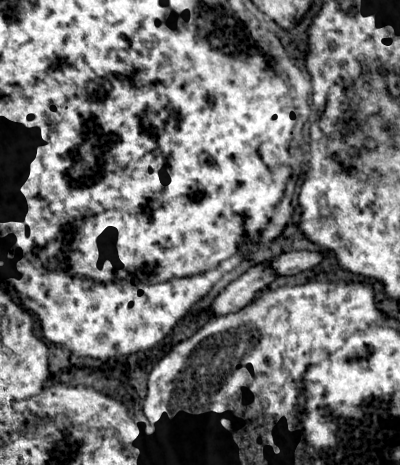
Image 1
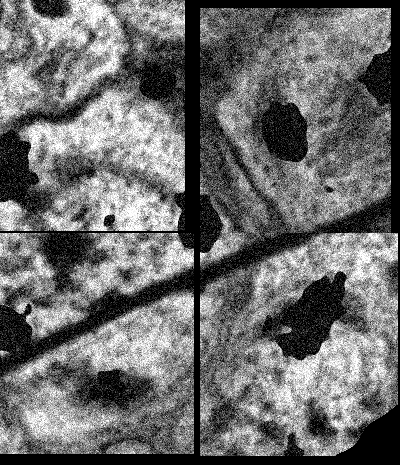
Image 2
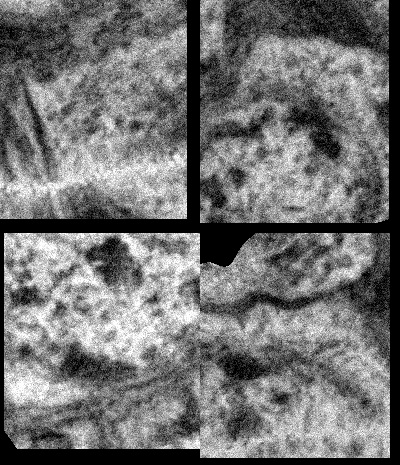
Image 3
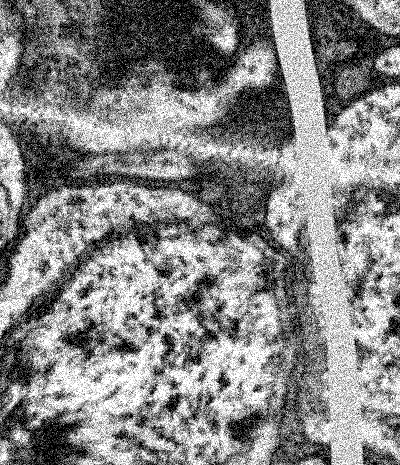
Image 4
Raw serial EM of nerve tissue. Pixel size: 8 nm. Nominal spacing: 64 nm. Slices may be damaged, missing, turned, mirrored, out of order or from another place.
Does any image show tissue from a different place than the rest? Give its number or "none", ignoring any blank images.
none

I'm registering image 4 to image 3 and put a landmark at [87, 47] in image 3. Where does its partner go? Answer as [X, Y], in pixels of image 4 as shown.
[73, 47]

